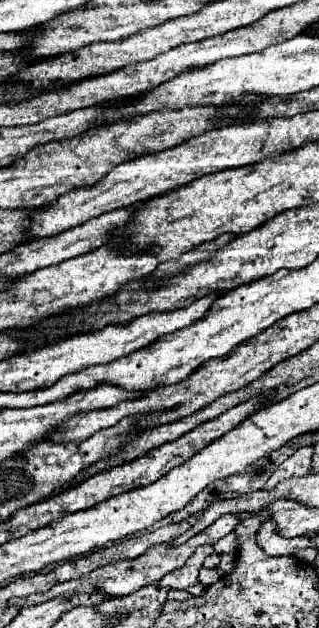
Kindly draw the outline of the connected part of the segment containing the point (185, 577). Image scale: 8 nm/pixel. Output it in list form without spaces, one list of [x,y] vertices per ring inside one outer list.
[[[211,545],[197,547],[197,551],[191,555],[191,559],[185,563],[185,567],[181,567],[181,569],[165,575],[165,579],[161,579],[157,585],[165,587],[165,589],[187,589],[187,587],[195,585],[199,569],[203,567],[205,557],[211,555],[211,553],[213,553]]]

